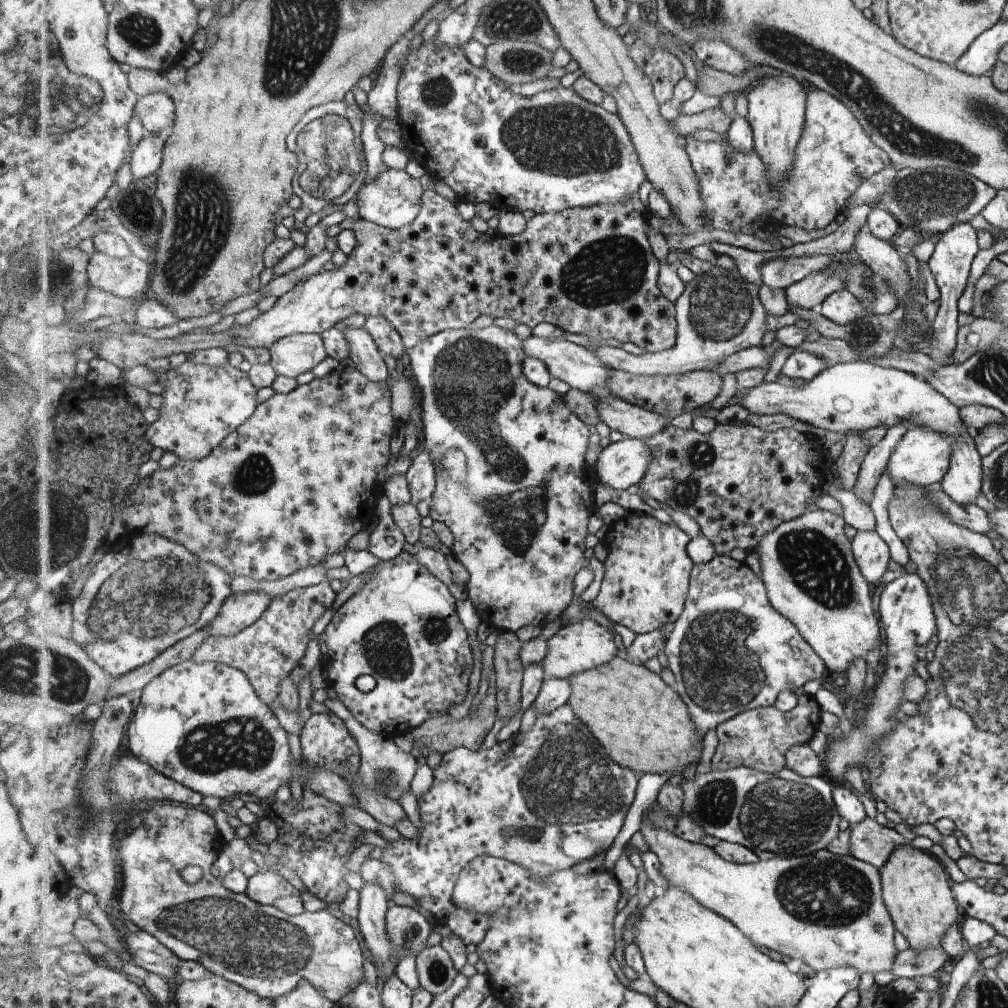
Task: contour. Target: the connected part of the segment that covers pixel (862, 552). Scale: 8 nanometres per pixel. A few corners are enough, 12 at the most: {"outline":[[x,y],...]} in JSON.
{"outline":[[858,531],[852,549],[863,576],[879,584],[889,562],[876,531]]}

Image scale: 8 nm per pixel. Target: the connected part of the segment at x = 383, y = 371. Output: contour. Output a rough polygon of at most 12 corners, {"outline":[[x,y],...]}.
{"outline":[[347,327],[350,358],[369,380],[387,381],[383,354],[369,331]]}

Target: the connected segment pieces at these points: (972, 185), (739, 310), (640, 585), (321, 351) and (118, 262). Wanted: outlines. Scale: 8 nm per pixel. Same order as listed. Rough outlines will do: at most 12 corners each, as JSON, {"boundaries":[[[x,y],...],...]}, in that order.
{"boundaries":[[[899,169],[880,198],[921,238],[967,223],[996,190],[957,169]],[[715,266],[676,302],[673,348],[591,350],[636,375],[713,370],[762,346],[760,288]],[[673,522],[607,534],[592,606],[637,635],[676,623],[695,566]],[[297,333],[269,348],[279,375],[297,378],[328,356],[323,335]],[[96,250],[89,286],[125,299],[150,286],[147,262]]]}

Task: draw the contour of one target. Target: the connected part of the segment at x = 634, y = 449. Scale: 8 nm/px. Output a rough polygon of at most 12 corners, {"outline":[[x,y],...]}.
{"outline":[[645,441],[607,445],[595,470],[623,491],[641,482],[651,459]]}

